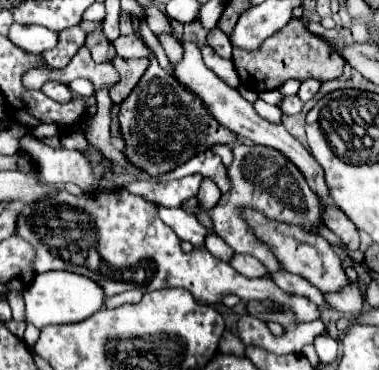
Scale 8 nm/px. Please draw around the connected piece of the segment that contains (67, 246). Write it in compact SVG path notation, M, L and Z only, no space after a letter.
M124 188L114 192L92 192L84 196L74 196L66 190L54 192L36 204L30 204L22 210L18 218L16 234L28 240L36 248L36 260L34 270L38 274L52 272L52 270L68 270L82 276L92 278L96 284L104 288L106 296L114 296L126 290L140 290L140 292L152 292L160 288L186 288L198 302L206 304L218 304L228 294L238 294L242 300L274 300L278 304L286 304L298 318L298 322L312 322L320 318L320 310L316 304L312 304L306 298L284 294L272 280L264 278L246 278L238 274L228 262L222 262L214 258L206 248L194 248L192 252L182 252L180 240L174 234L174 230L166 224L162 224L158 216L158 204L130 194Z

